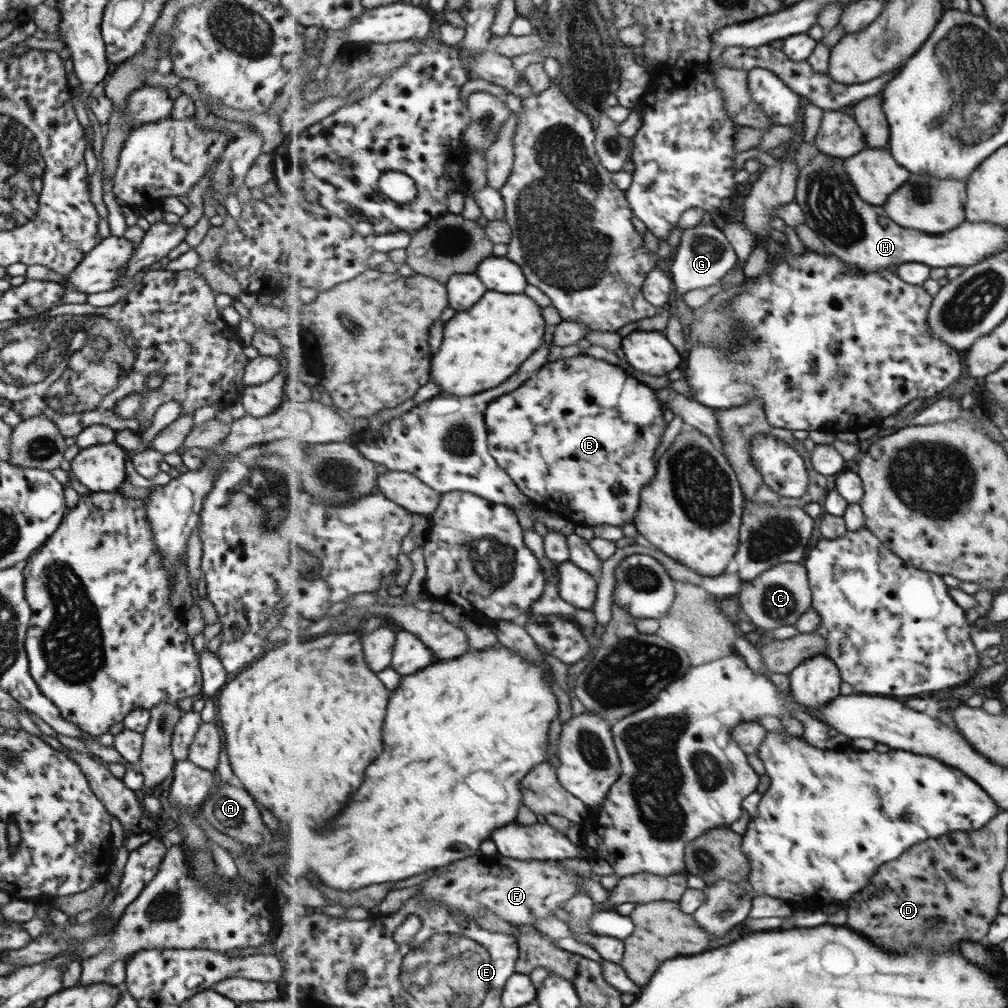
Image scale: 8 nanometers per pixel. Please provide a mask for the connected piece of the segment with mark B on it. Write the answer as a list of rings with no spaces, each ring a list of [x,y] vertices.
[[[581,353],[572,358],[546,363],[539,370],[539,373],[526,380],[517,390],[509,394],[503,394],[489,404],[485,411],[485,418],[488,425],[490,453],[508,471],[509,476],[533,500],[536,506],[543,507],[566,519],[575,520],[577,524],[589,527],[597,526],[597,524],[610,524],[622,528],[628,522],[635,523],[636,514],[641,507],[642,490],[652,483],[657,474],[658,459],[655,458],[655,452],[661,446],[661,442],[665,438],[665,432],[667,432],[667,422],[663,418],[662,402],[655,389],[650,388],[634,375],[629,374],[621,366],[615,366],[615,364],[609,364],[607,360],[599,360],[599,358]]]

